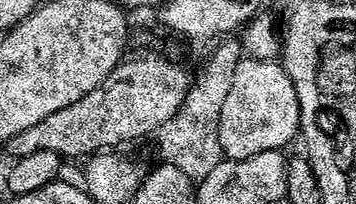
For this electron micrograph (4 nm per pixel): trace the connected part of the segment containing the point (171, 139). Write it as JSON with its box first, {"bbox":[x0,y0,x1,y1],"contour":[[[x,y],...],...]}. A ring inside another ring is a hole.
{"bbox":[156,38,243,182],"contour":[[[235,38],[221,41],[212,51],[200,78],[188,90],[187,100],[178,112],[156,131],[161,158],[165,163],[185,172],[186,176],[198,182],[218,163],[222,162],[223,150],[218,136],[218,123],[221,120],[223,102],[234,84],[237,66],[242,61],[243,43]]]}

